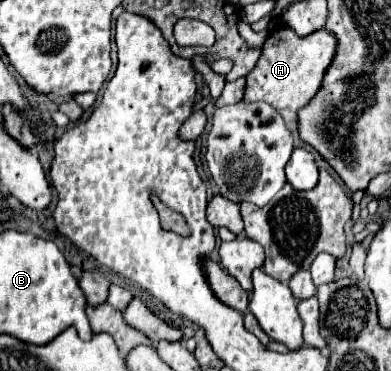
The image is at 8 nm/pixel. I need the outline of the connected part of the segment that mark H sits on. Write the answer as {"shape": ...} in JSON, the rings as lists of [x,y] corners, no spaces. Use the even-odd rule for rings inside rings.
{"shape":[[[278,27],[268,35],[262,57],[256,67],[246,75],[244,101],[266,101],[278,109],[278,113],[288,119],[286,123],[296,123],[296,111],[306,105],[320,89],[322,77],[332,63],[336,51],[336,39],[326,29],[320,29],[308,37],[298,37],[290,27]]]}

